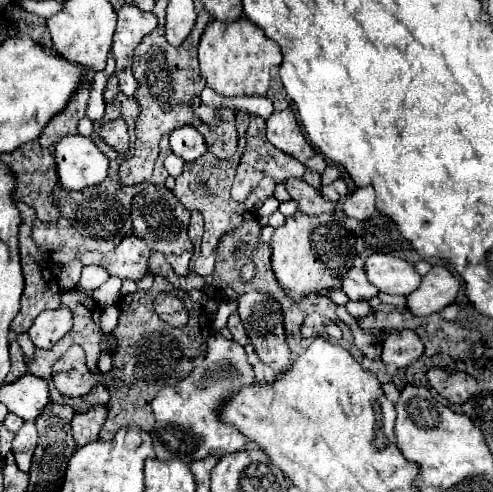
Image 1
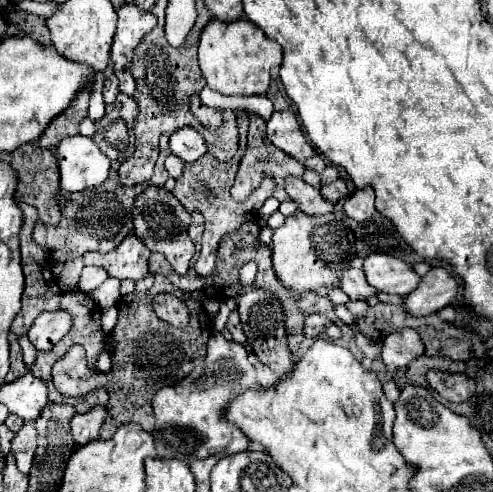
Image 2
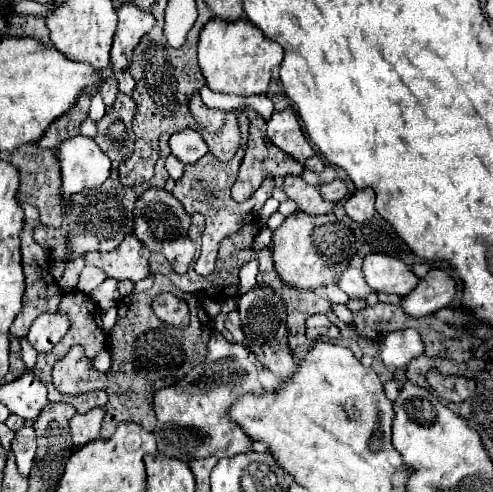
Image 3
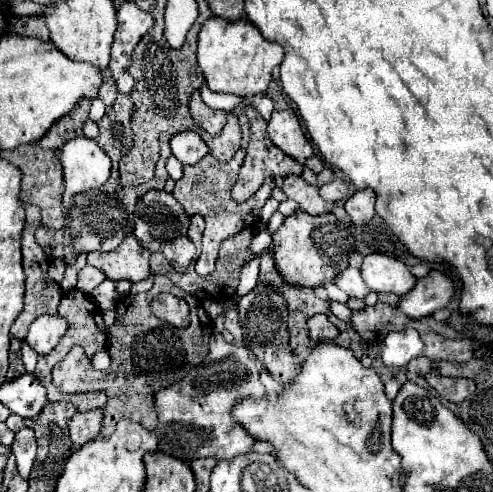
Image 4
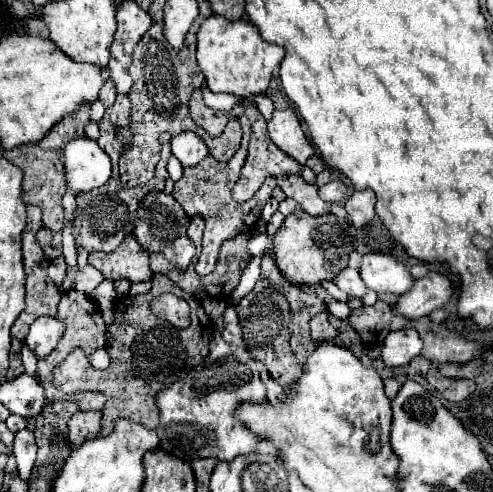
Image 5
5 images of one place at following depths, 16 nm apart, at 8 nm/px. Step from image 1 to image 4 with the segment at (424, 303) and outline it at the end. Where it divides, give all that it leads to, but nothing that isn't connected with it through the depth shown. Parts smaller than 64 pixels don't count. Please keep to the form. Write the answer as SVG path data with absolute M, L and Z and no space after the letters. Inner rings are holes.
M430 270L424 278L416 280L414 288L400 296L398 310L408 318L430 316L434 310L444 308L454 296L454 282L438 270Z

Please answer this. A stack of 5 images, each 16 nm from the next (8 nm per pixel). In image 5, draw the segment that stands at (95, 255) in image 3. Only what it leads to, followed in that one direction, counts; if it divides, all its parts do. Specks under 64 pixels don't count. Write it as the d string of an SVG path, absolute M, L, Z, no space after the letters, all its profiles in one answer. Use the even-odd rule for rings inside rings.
M126 236L124 242L110 254L90 252L88 262L98 268L106 280L126 278L130 282L146 282L152 278L148 252L140 248L134 236Z

